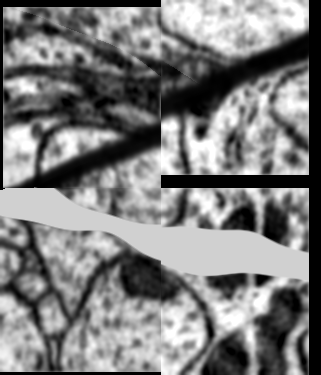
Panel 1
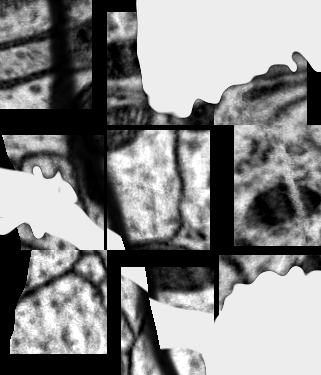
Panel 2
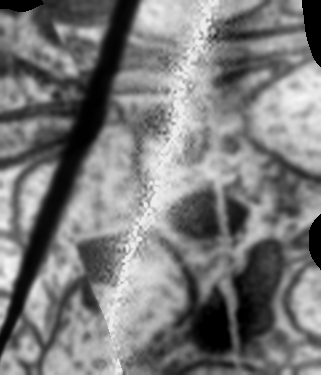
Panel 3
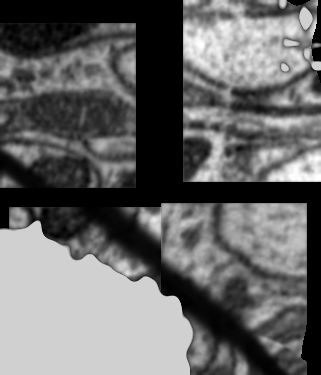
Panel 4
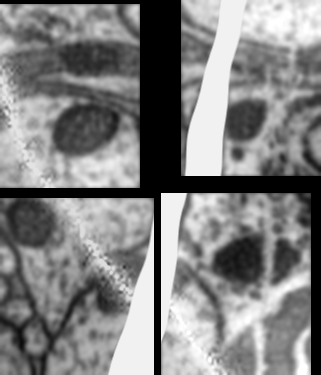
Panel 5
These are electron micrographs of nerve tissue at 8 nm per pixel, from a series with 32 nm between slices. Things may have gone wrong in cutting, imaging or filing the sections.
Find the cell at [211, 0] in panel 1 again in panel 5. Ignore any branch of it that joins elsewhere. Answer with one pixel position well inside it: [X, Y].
[295, 19]

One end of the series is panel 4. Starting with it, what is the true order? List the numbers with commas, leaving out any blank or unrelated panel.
4, 3, 2, 5, 1

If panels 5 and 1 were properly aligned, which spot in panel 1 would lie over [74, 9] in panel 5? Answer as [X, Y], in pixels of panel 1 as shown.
[121, 15]

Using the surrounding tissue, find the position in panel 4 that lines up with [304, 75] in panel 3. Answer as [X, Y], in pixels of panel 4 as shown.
[315, 159]

